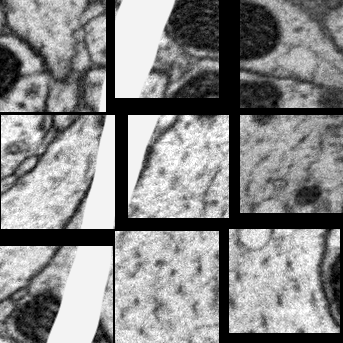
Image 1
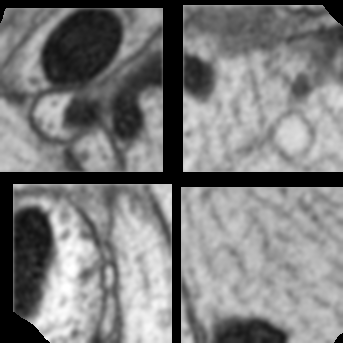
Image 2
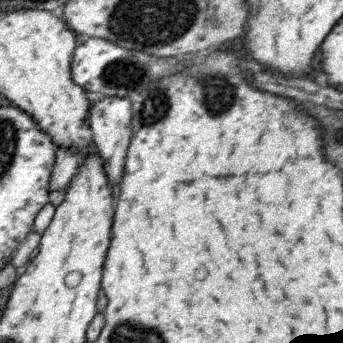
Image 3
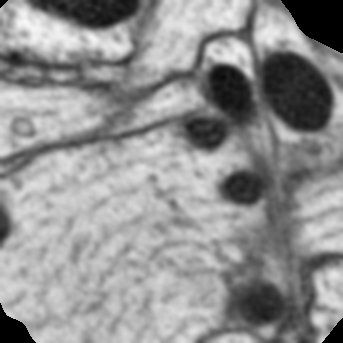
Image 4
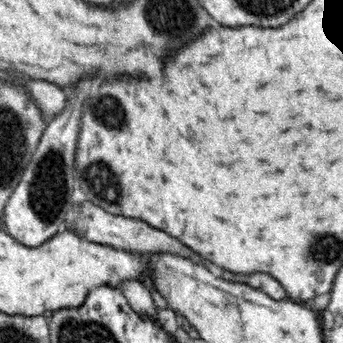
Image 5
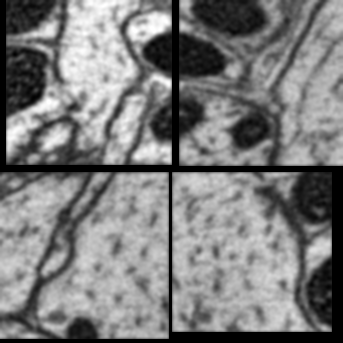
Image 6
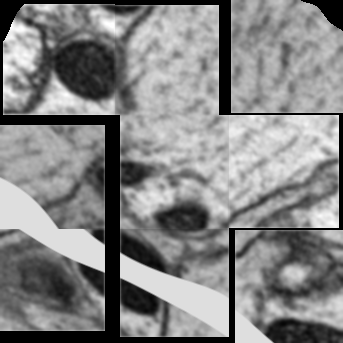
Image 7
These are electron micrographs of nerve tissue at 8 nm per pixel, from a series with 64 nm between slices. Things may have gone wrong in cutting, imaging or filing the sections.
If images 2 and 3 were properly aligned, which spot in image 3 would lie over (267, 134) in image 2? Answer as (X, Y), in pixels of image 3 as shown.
(251, 176)

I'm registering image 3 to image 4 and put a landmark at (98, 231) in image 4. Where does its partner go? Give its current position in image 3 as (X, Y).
(199, 253)

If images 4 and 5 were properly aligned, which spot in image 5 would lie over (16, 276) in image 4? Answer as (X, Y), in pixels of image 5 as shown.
(332, 195)

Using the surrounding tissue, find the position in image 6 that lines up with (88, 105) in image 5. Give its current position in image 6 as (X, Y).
(261, 105)

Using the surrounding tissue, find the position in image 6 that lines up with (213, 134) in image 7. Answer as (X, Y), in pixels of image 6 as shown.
(181, 202)

